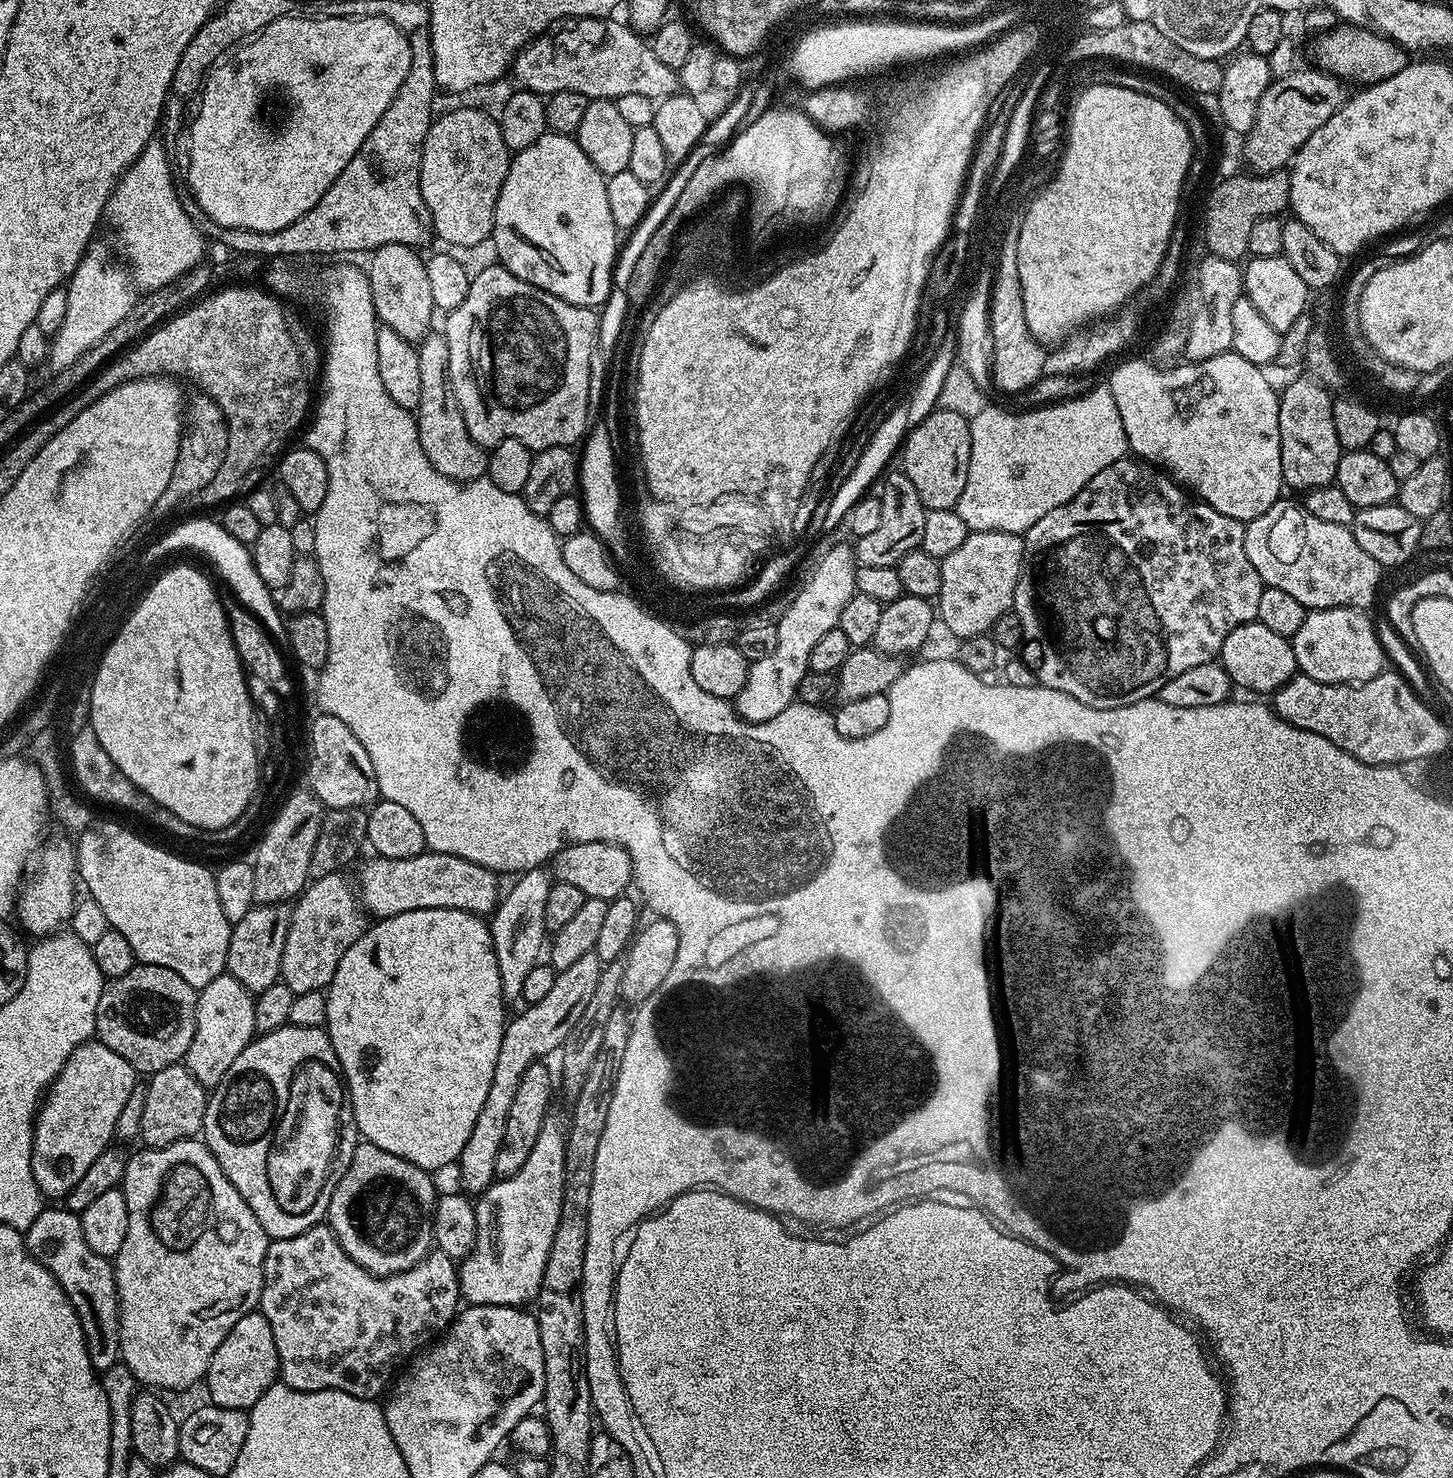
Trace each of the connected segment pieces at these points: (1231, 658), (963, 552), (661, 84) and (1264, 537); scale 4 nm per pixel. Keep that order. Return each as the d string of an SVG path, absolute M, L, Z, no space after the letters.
M1258 622L1243 624L1226 634L1218 663L1224 667L1226 674L1230 674L1237 689L1245 688L1248 692L1274 694L1298 672L1291 639L1282 634L1274 634L1274 630Z
M969 531L966 542L940 561L942 588L938 597L938 620L956 638L991 633L1002 614L1013 611L1020 564L1024 561L1024 538L1018 532Z
M597 16L597 17L573 17L571 20L565 20L563 21L553 32L548 32L545 33L544 35L540 36L536 40L532 40L531 43L527 45L522 51L516 55L515 62L512 67L512 74L513 77L516 76L517 80L521 83L519 84L525 91L529 92L535 92L536 95L539 96L549 96L554 93L560 93L562 90L574 90L575 93L580 93L583 96L587 97L588 99L596 99L596 100L617 100L619 96L622 94L642 94L642 98L650 98L653 100L653 102L659 102L662 100L665 100L667 96L674 96L677 95L681 91L681 86L680 86L680 78L677 72L677 69L671 68L670 66L666 66L666 62L661 62L658 58L658 54L654 54L654 50L652 49L651 43L646 42L645 37L641 35L641 33L637 32L635 28L629 26L623 19L620 20L612 20L616 18L609 18L608 16Z
M1287 498L1275 500L1266 510L1266 514L1258 514L1258 518L1247 521L1244 525L1244 545L1246 558L1250 558L1250 566L1258 570L1258 578L1262 578L1265 586L1283 590L1302 602L1305 610L1317 608L1358 608L1371 609L1376 600L1376 591L1380 588L1382 567L1378 562L1358 546L1353 529L1349 526L1337 526L1330 522L1321 522L1314 518L1302 506L1291 504Z

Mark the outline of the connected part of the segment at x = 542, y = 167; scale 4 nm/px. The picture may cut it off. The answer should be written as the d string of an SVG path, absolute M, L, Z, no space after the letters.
M547 131L542 138L538 138L538 142L534 142L534 146L526 146L526 150L515 153L509 159L506 182L502 182L502 190L498 194L498 202L494 210L494 226L490 244L496 247L497 257L495 256L495 259L503 268L510 270L510 274L522 278L522 282L530 282L535 288L546 290L546 294L554 294L554 298L562 298L562 302L570 302L574 306L593 310L599 309L607 303L608 295L612 293L614 287L613 268L616 265L618 253L616 236L618 236L618 230L614 226L614 217L610 214L610 205L606 199L606 178L596 169L594 162L590 162L590 158L582 154L582 150L573 137L560 136L556 132Z

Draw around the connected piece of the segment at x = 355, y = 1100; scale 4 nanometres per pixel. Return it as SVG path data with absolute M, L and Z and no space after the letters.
M406 910L402 914L385 916L377 919L365 928L362 938L342 954L342 962L338 962L338 970L334 970L334 978L326 989L326 1022L330 1042L334 1046L334 1054L338 1054L340 1071L343 1072L348 1086L348 1096L352 1100L352 1113L356 1119L356 1131L367 1143L378 1146L390 1154L398 1154L398 1158L406 1158L406 1162L414 1162L414 1166L435 1170L447 1164L455 1165L462 1154L462 1146L466 1146L466 1138L470 1138L470 1130L474 1130L474 1122L478 1122L478 1114L486 1103L486 1094L490 1091L490 1082L494 1078L494 1062L498 1062L498 1050L502 1046L502 1034L506 1023L504 1016L506 1001L502 990L502 978L498 974L498 958L494 954L491 927L473 912L462 910Z

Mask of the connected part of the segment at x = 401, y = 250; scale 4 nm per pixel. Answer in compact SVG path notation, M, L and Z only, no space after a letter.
M387 244L371 253L366 263L377 321L413 342L419 342L428 335L433 327L432 315L437 311L426 275L425 257L416 252L419 251L410 244Z

